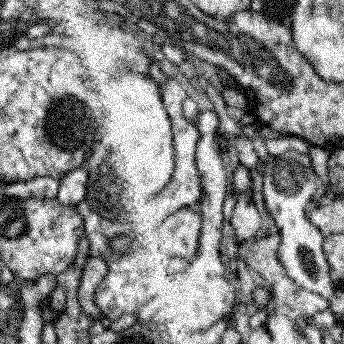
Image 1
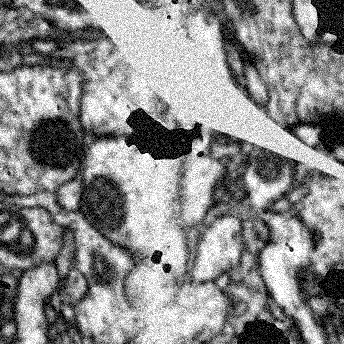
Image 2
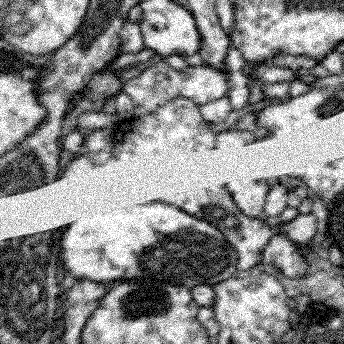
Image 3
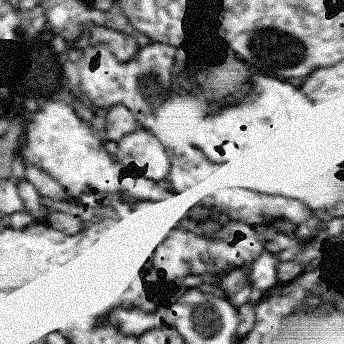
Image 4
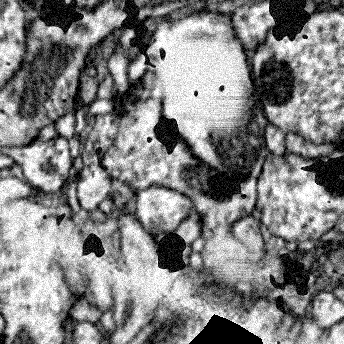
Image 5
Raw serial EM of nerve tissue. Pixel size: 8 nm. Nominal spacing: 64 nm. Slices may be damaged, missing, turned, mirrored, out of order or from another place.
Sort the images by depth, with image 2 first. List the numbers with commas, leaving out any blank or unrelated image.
2, 1, 4, 5, 3

